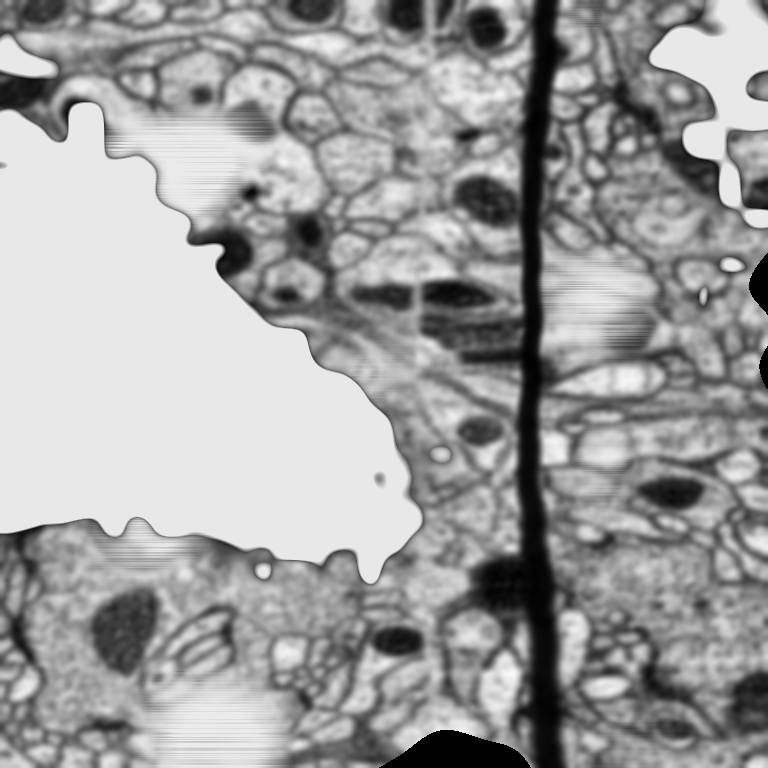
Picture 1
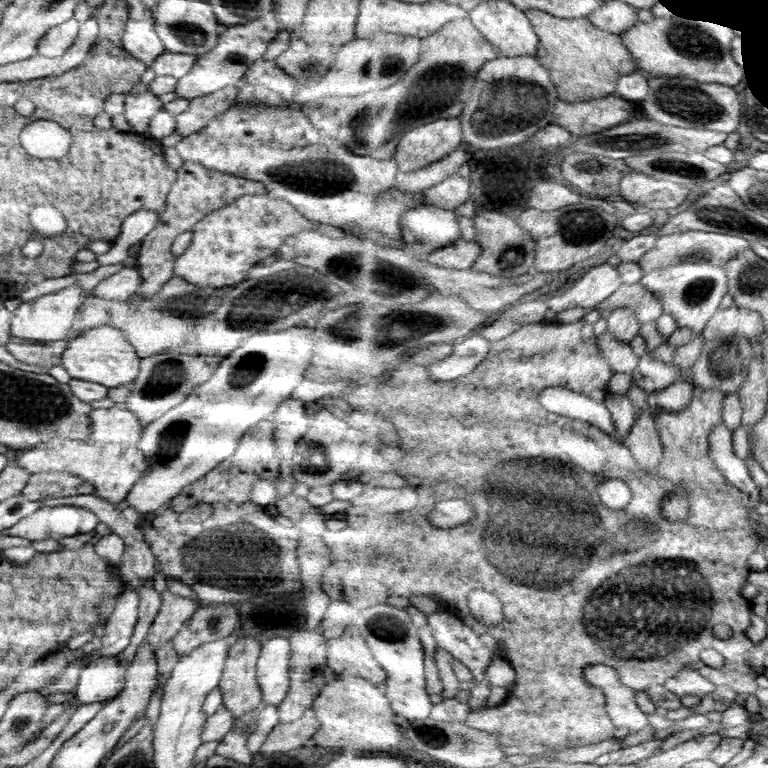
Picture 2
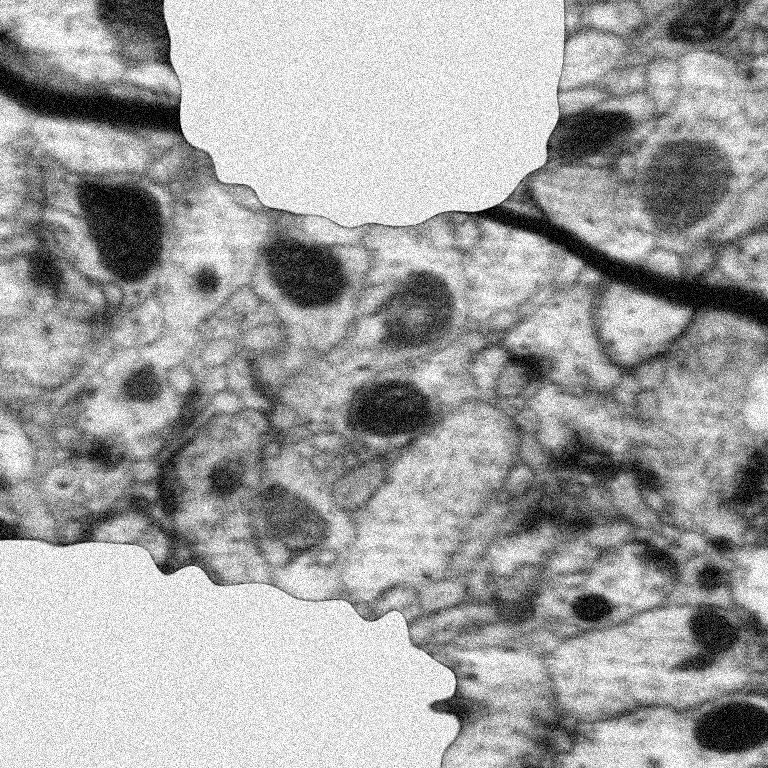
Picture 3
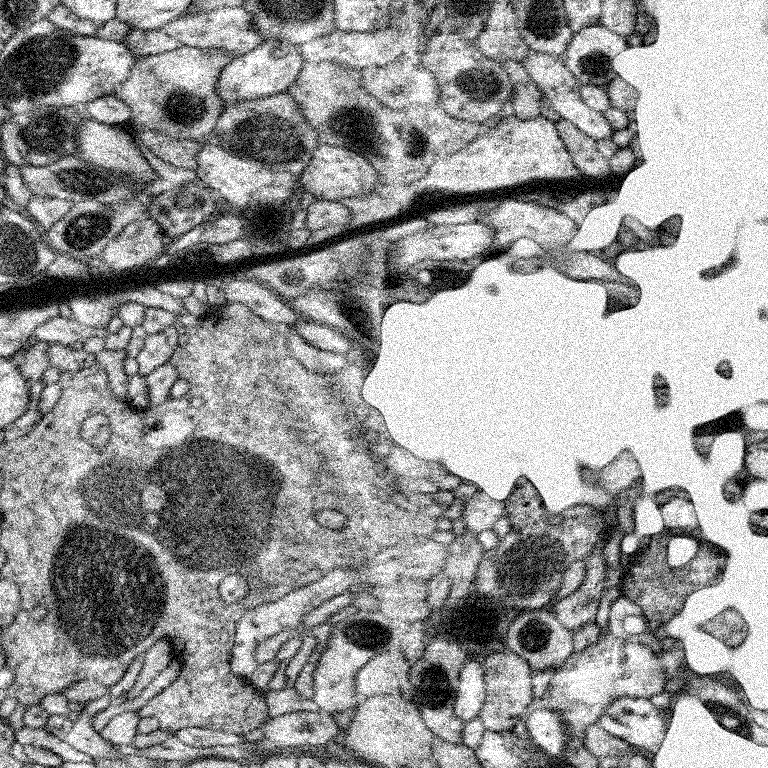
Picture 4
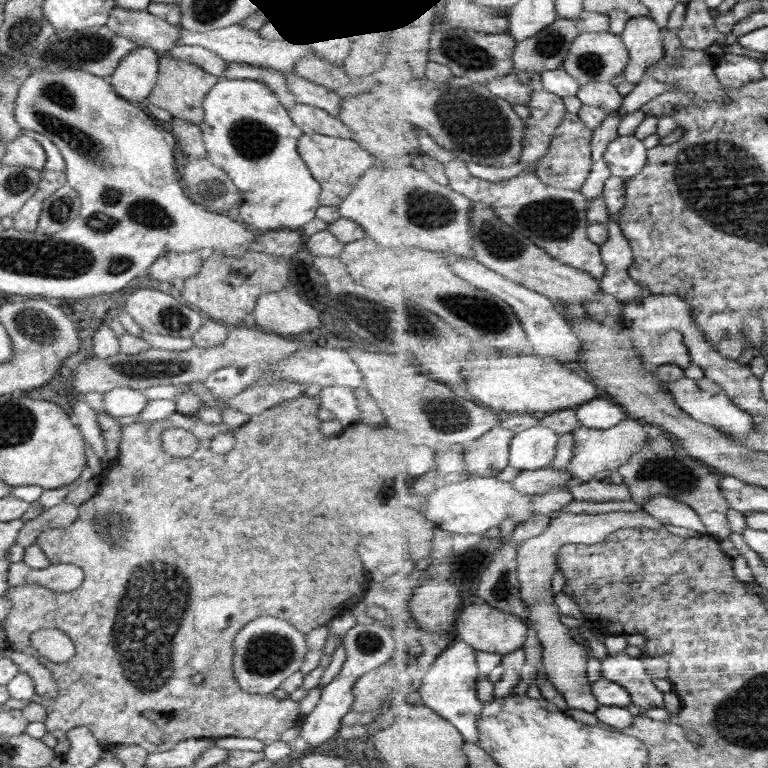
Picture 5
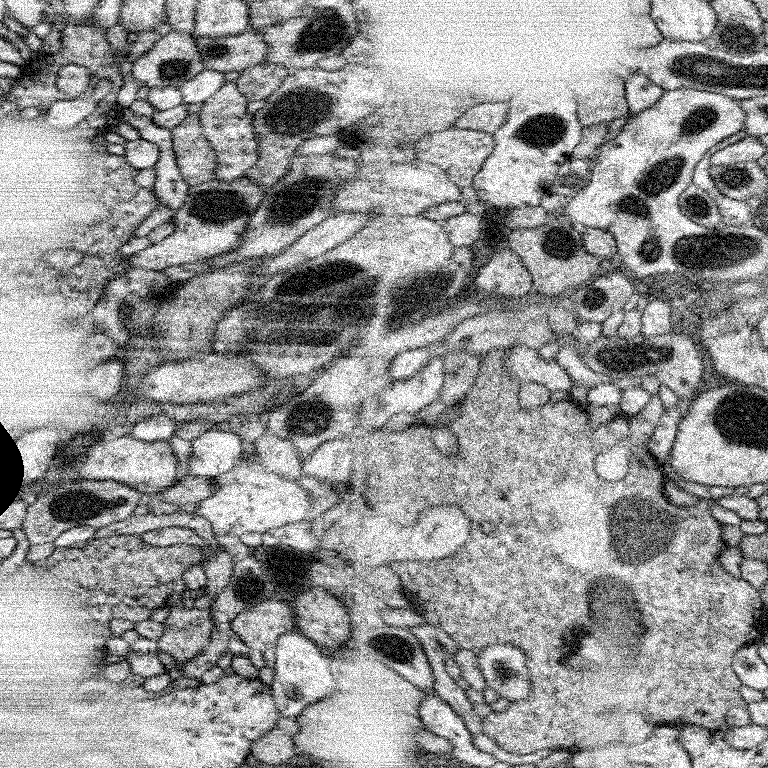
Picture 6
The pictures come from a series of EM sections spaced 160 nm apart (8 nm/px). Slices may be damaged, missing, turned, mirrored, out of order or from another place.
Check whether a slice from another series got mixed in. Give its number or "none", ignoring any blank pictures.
3

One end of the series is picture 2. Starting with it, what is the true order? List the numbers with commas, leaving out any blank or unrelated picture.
2, 4, 1, 6, 5

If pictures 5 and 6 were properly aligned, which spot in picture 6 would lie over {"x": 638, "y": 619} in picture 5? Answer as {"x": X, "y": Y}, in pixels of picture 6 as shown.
{"x": 130, "y": 608}

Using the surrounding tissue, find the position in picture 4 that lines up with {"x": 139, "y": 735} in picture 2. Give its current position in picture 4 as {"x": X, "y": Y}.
{"x": 610, "y": 735}

